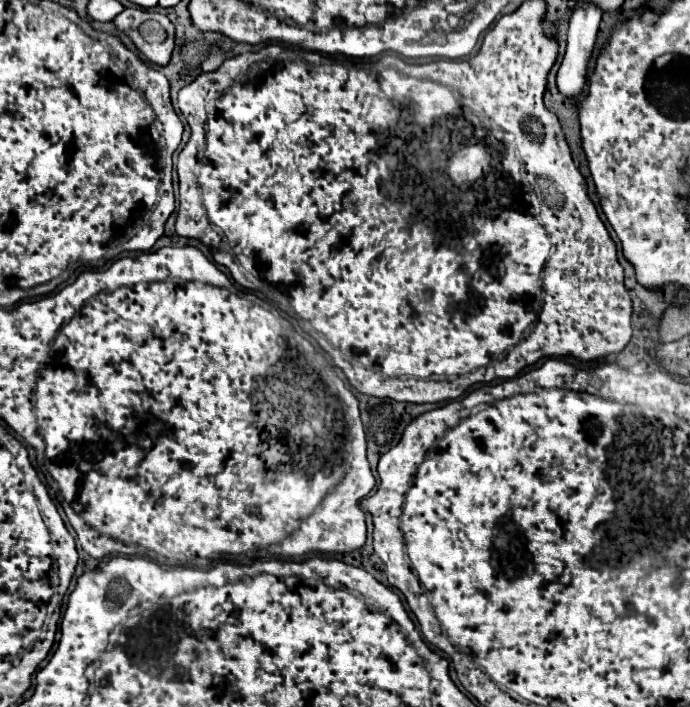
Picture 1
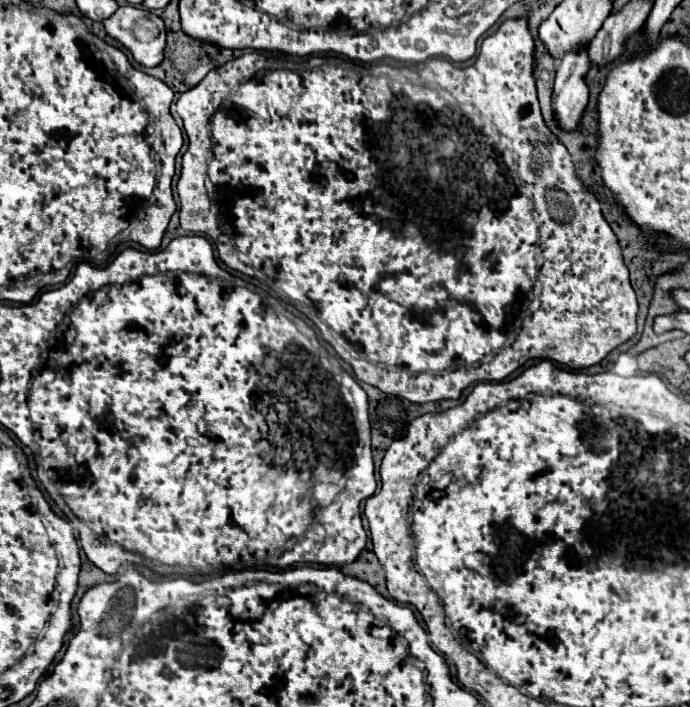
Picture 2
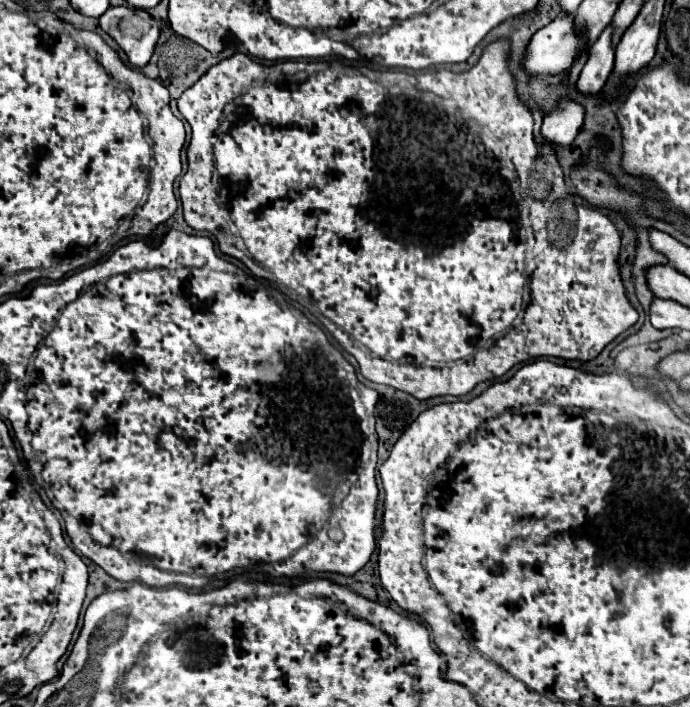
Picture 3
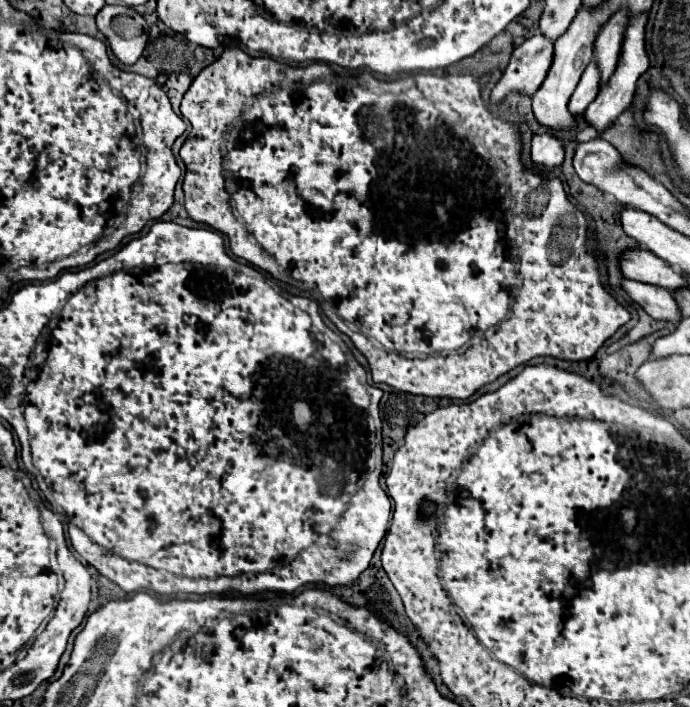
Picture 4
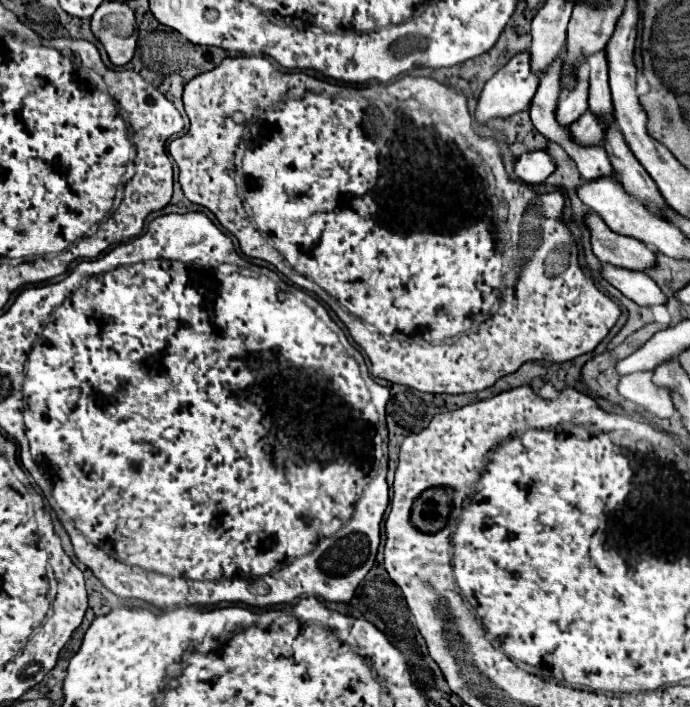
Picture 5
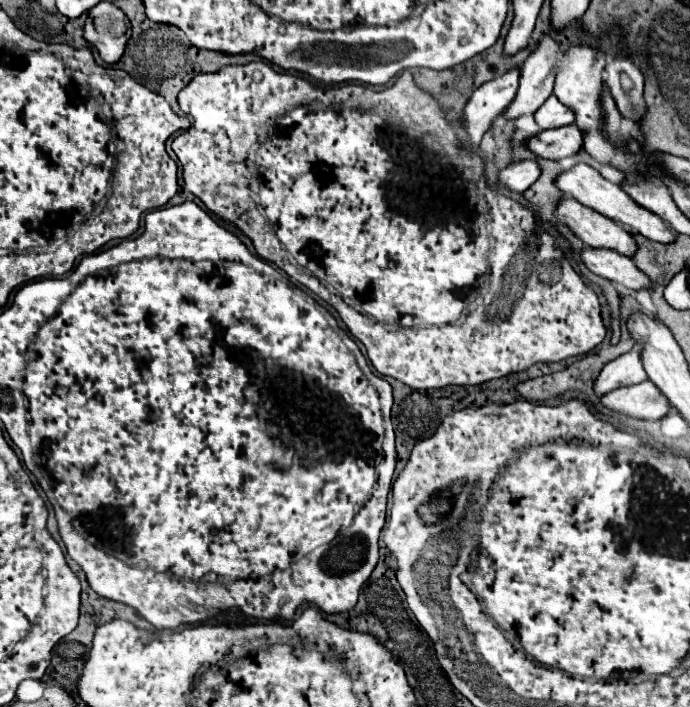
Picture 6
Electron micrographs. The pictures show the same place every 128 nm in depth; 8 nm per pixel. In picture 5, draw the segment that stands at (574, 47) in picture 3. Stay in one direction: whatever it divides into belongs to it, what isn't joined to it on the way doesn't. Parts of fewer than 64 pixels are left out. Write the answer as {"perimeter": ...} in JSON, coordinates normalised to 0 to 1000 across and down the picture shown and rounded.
{"perimeter":[[[754,74],[748,76],[730,96],[725,96],[701,122],[693,147],[690,147],[690,173],[704,175],[716,167],[736,167],[757,156],[765,156],[768,141],[780,124],[780,110],[768,102],[768,76]]]}

